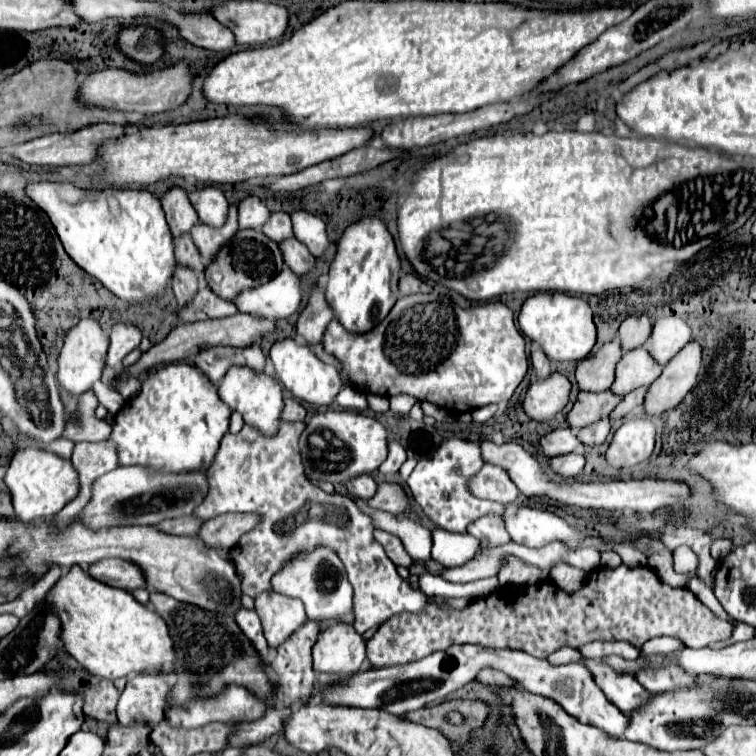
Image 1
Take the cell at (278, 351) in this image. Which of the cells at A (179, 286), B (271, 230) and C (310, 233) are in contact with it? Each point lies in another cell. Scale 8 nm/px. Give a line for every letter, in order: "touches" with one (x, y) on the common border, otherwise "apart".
A: apart
B: apart
C: apart

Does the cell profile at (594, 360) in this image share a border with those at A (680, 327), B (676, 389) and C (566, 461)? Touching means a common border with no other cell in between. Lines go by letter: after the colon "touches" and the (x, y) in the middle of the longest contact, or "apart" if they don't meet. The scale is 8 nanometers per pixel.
A: apart
B: apart
C: apart

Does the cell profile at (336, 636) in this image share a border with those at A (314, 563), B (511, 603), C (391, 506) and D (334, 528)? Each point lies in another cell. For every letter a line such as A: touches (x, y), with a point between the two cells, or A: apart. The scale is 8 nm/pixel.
A: touches (334, 623)
B: touches (365, 651)
C: apart
D: touches (354, 628)

